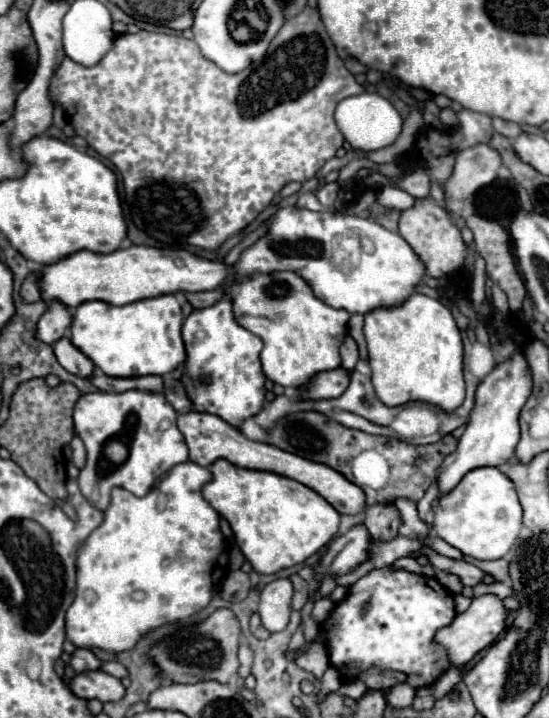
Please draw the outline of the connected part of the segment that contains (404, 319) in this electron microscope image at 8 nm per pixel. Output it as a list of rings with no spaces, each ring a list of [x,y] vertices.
[[[410,294],[400,306],[382,306],[364,314],[368,362],[378,398],[386,406],[422,400],[446,412],[464,402],[462,338],[452,312],[424,294]]]

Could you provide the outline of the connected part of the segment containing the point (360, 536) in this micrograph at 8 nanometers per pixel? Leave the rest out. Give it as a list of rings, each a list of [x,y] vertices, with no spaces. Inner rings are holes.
[[[362,524],[352,526],[342,536],[336,536],[330,542],[328,552],[320,558],[320,566],[316,568],[318,578],[326,572],[338,576],[354,570],[360,562],[368,558],[368,544],[370,544],[370,534],[366,534],[366,528]]]

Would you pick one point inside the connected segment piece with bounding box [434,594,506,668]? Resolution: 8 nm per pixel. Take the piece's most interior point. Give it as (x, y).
(470, 632)

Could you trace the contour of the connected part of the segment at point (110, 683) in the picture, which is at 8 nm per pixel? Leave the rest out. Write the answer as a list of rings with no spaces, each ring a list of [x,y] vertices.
[[[88,670],[82,674],[76,674],[70,682],[70,688],[76,696],[84,700],[100,700],[100,702],[112,702],[122,698],[124,686],[118,678],[102,672],[102,670]]]

